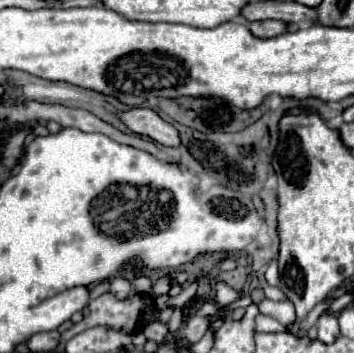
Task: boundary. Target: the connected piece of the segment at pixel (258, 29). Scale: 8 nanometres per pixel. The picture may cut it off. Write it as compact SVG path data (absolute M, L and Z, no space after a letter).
M268 20L268 22L250 22L248 24L250 32L258 38L272 38L278 36L282 32L286 32L286 22L276 22L276 20Z

